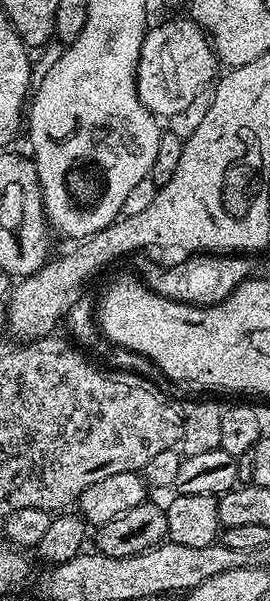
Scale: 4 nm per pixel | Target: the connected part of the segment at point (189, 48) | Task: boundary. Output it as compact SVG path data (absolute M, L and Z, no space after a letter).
M182 16L170 22L161 22L158 26L150 25L145 31L137 61L137 95L158 119L168 120L183 112L183 108L187 108L195 96L203 93L205 85L210 81L209 86L214 81L218 70L213 44L208 34L192 18Z

